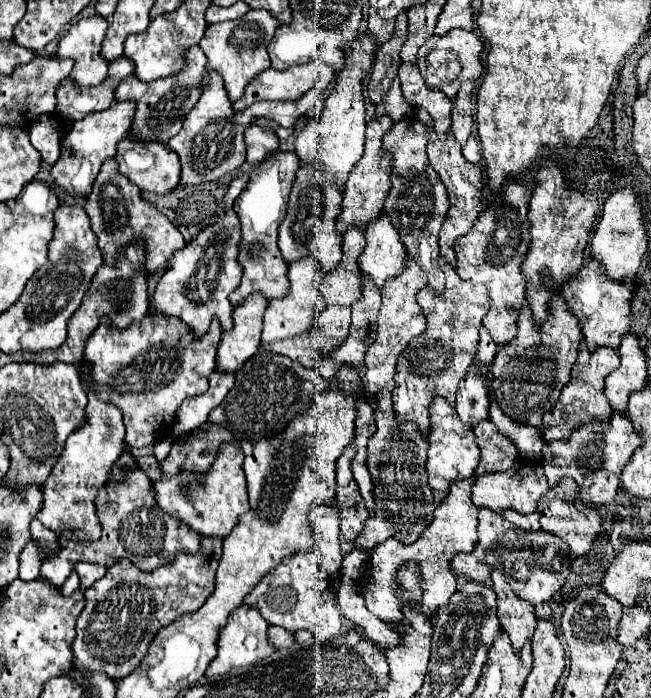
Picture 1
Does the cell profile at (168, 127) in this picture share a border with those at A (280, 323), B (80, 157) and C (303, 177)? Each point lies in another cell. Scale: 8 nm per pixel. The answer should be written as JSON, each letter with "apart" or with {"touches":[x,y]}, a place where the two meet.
{"A":"apart","B":{"touches":[134,111]},"C":"apart"}

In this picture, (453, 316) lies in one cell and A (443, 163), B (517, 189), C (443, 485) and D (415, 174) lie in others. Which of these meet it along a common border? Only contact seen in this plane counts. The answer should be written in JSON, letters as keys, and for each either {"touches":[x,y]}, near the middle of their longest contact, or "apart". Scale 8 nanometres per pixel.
{"A":{"touches":[448,263]},"B":{"touches":[485,287]},"C":{"touches":[431,404]},"D":{"touches":[444,279]}}

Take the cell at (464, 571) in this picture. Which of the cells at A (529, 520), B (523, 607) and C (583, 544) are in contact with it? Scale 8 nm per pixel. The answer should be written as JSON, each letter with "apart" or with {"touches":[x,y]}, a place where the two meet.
{"A":{"touches":[516,525]},"B":{"touches":[509,585]},"C":{"touches":[561,539]}}

